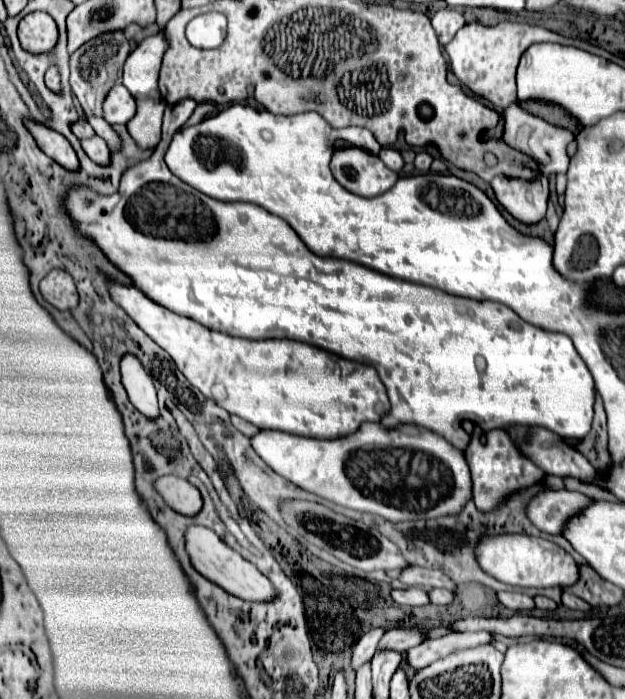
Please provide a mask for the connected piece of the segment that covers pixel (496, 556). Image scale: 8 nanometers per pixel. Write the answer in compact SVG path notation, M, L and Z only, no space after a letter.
M502 534L482 536L476 546L476 558L488 574L496 580L518 588L568 588L578 582L578 564L574 558L550 540L526 536L526 534Z

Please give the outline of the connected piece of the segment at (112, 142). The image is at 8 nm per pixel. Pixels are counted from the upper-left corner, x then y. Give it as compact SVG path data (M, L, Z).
M96 116L87 118L87 121L94 128L96 134L105 140L110 150L116 151L121 149L121 139L112 125L103 118Z

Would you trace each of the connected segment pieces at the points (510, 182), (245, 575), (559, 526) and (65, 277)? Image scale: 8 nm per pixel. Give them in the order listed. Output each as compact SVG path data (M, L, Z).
M496 176L492 182L498 202L520 222L536 224L546 216L548 180L538 176L534 180L516 180Z
M190 526L186 532L186 550L194 568L206 576L210 582L224 588L228 594L248 600L248 602L270 602L276 598L276 588L272 582L248 560L244 560L236 550L232 550L222 538L204 526Z
M546 490L534 496L528 506L528 516L536 528L548 534L562 534L566 522L570 522L574 514L580 514L590 502L592 498L578 492Z
M54 268L50 274L46 274L46 278L40 282L40 292L58 310L72 310L78 306L78 292L72 276L66 270Z

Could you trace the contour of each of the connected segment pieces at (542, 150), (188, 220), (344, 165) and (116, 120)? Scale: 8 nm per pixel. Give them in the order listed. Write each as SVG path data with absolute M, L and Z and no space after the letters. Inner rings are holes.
M512 102L502 113L502 118L505 127L502 138L510 148L531 156L538 162L538 166L560 166L560 170L564 170L564 172L568 170L570 158L566 154L566 146L568 146L568 142L574 140L574 132L554 126L554 124L546 122L544 118L530 114L528 110L524 110L520 106L520 102Z
M180 100L174 106L168 106L164 112L164 126L162 126L162 140L156 146L154 154L144 160L138 162L136 166L128 168L122 176L120 182L120 192L112 194L112 196L98 196L88 188L74 188L68 192L68 210L72 214L72 218L76 218L78 226L98 242L98 246L104 250L104 254L124 272L130 276L130 280L134 282L134 286L138 286L148 298L152 298L154 302L158 302L160 306L174 310L176 314L188 316L200 324L204 324L210 330L218 330L230 336L240 336L240 338L250 338L250 340L266 340L266 338L294 338L300 342L308 342L314 344L318 348L324 348L328 352L334 352L342 358L348 360L356 360L356 362L364 362L370 364L382 384L386 386L387 395L390 401L390 414L382 417L382 424L386 428L395 428L399 424L417 424L424 426L432 432L438 433L453 446L459 450L465 450L470 441L470 435L462 428L463 420L470 420L472 424L478 424L482 430L494 430L494 428L508 428L508 426L542 426L554 434L558 434L564 440L582 440L592 426L592 406L594 406L594 378L590 374L590 370L584 366L580 354L574 350L572 340L562 334L562 332L550 332L544 328L538 328L534 324L524 322L514 310L510 310L506 304L500 302L490 302L490 300L470 300L470 298L462 298L462 296L450 296L438 288L430 288L430 286L422 286L422 284L412 284L406 280L396 280L390 278L386 274L374 272L366 266L348 262L348 260L338 260L338 258L322 258L316 256L314 252L310 252L306 248L306 244L296 236L296 232L290 228L288 222L284 222L282 218L270 214L268 210L260 208L258 204L246 204L246 202L222 202L222 200L214 200L202 192L198 192L196 188L188 186L186 182L182 182L180 178L176 178L166 162L164 162L164 154L170 146L170 140L174 136L174 132L178 132L184 122L190 118L190 114L194 112L196 102L194 100Z
M356 146L336 150L330 168L334 178L348 192L358 196L368 196L368 198L384 194L398 180L398 174L386 168L376 154L370 154Z
M114 86L104 102L104 118L110 124L126 124L136 114L136 102L132 94L122 86Z

